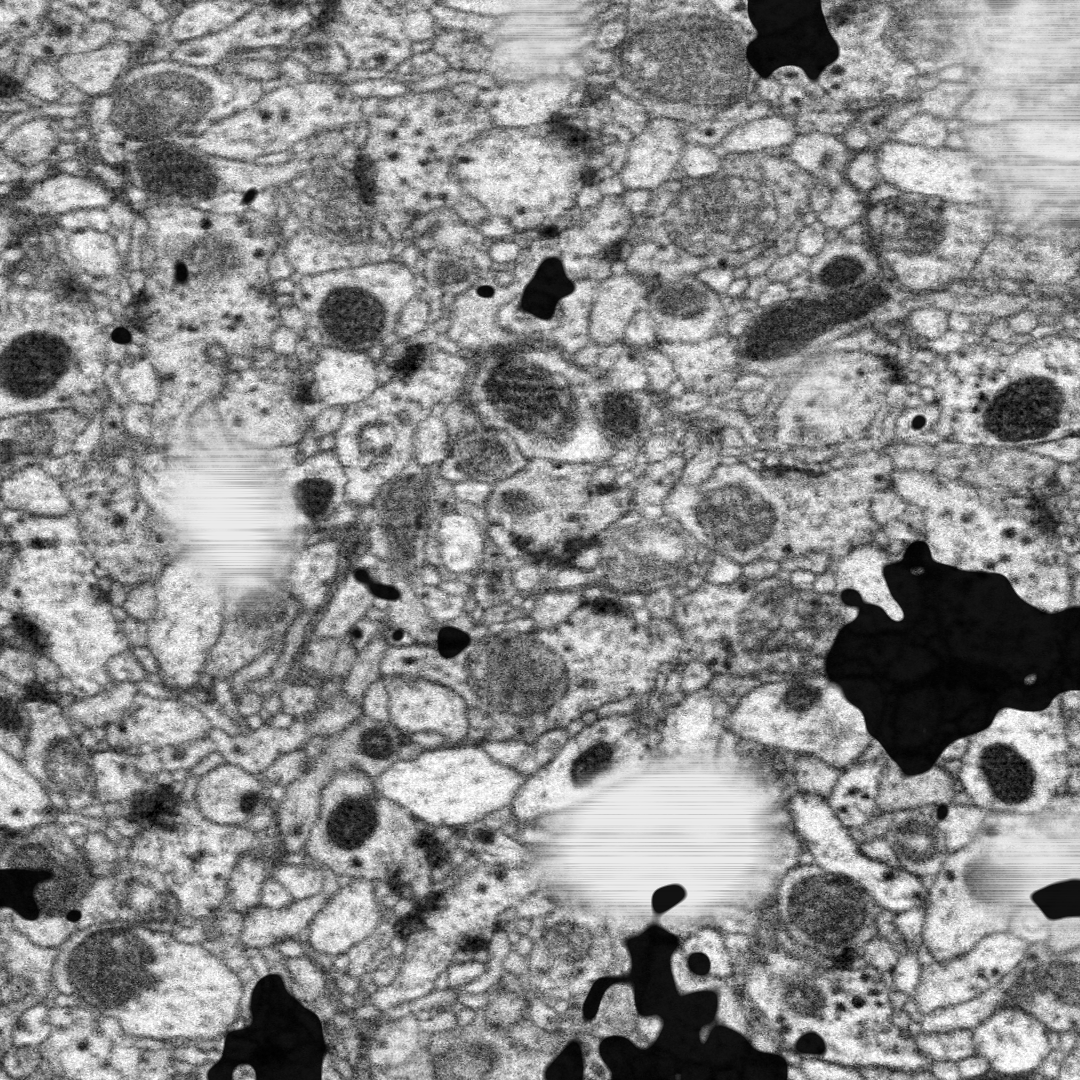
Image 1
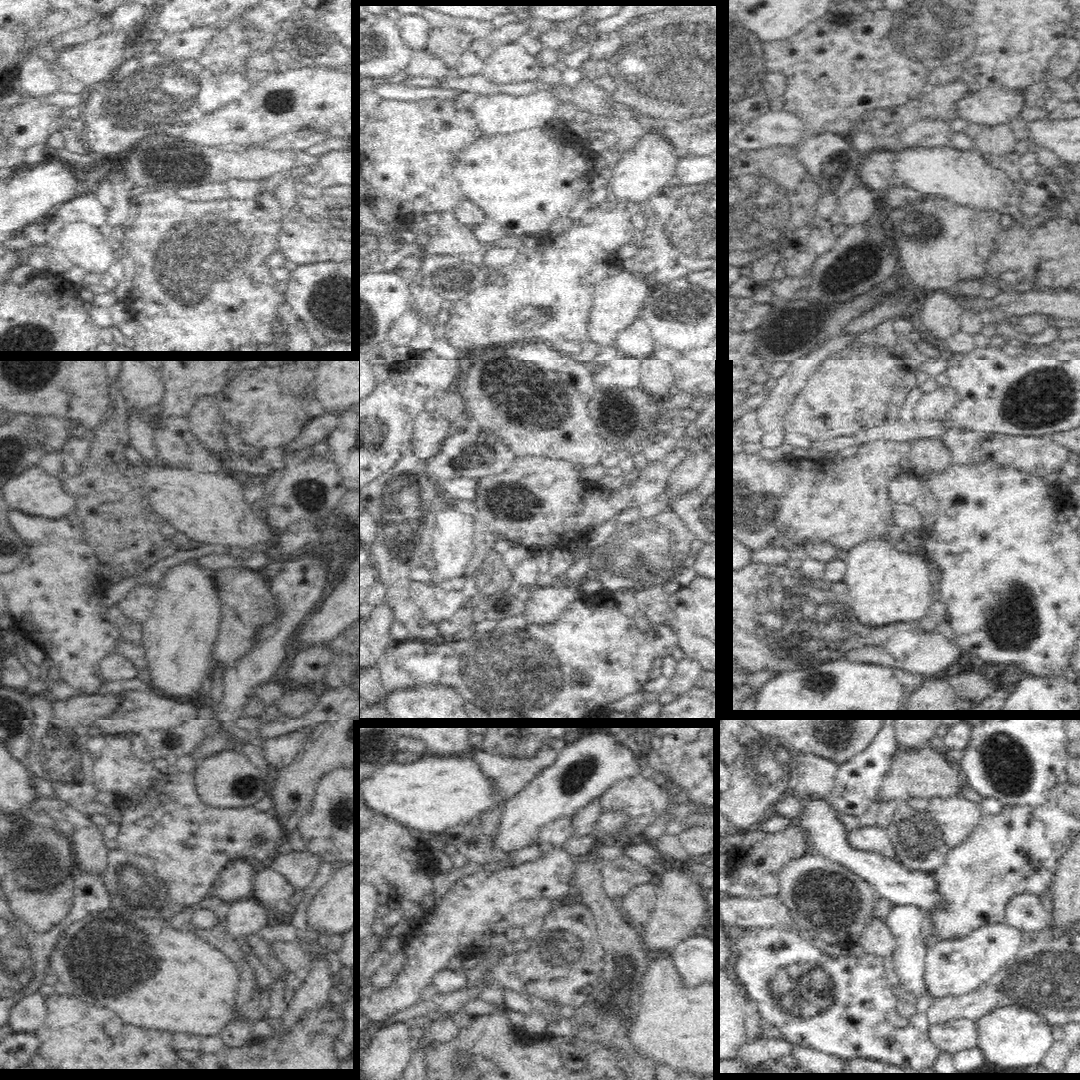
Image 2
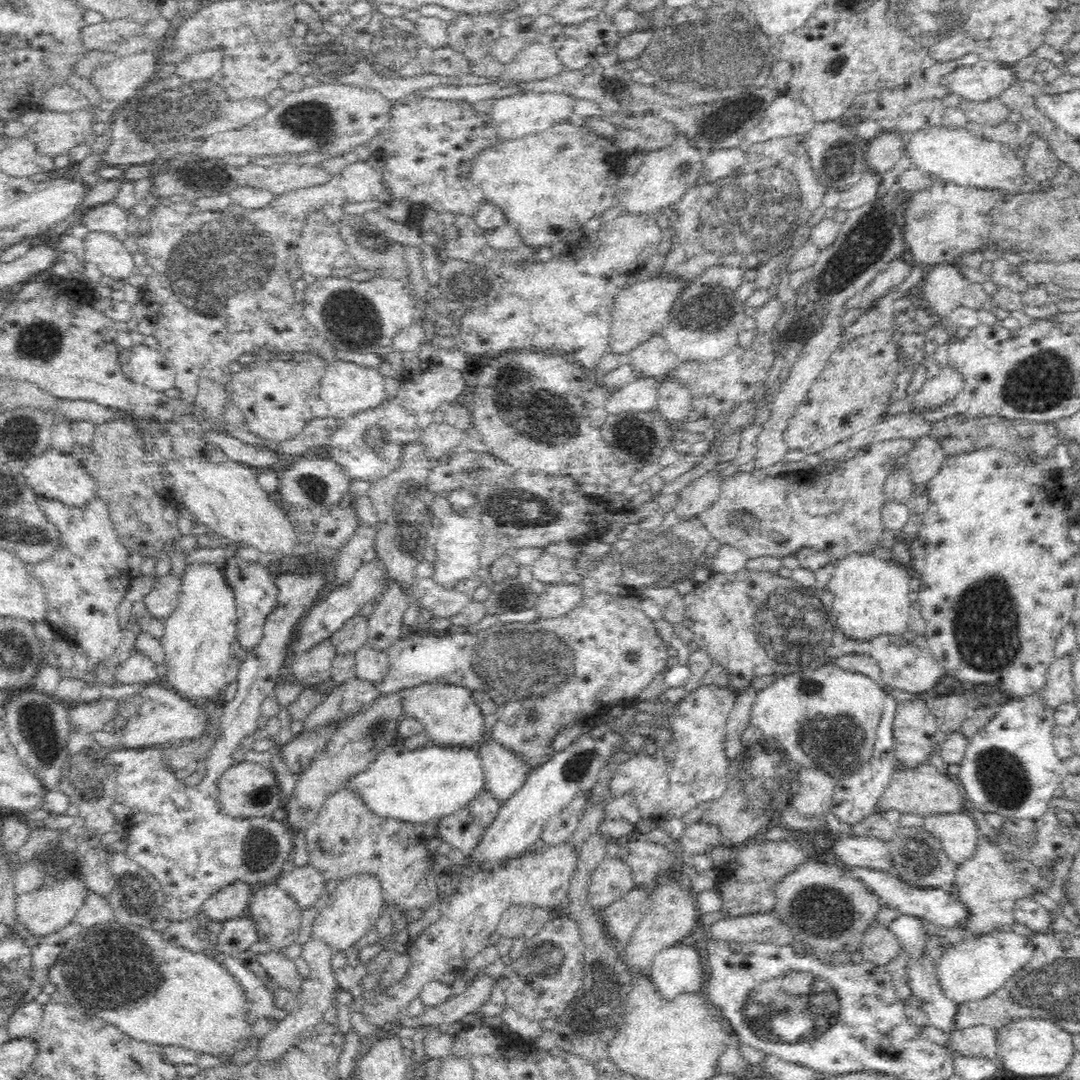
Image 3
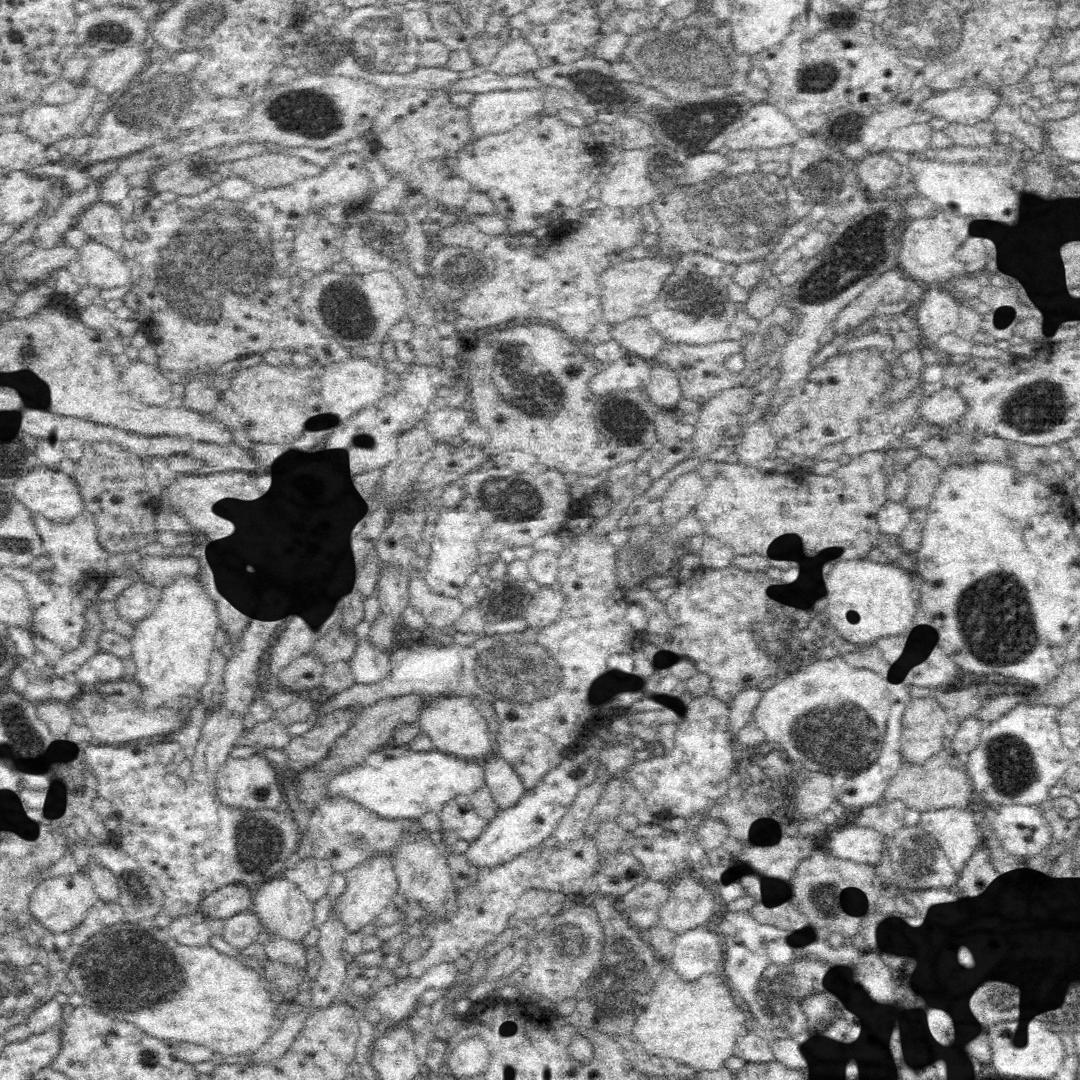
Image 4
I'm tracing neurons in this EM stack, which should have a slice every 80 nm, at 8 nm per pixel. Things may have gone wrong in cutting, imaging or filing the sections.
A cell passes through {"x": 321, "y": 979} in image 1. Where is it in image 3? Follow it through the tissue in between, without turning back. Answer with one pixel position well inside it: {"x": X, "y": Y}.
{"x": 277, "y": 965}

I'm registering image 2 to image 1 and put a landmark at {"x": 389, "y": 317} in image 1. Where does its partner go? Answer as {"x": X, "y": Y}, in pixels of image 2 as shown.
{"x": 384, "y": 323}

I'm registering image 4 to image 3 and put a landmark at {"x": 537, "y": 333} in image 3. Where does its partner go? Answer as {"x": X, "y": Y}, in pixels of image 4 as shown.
{"x": 527, "y": 312}

